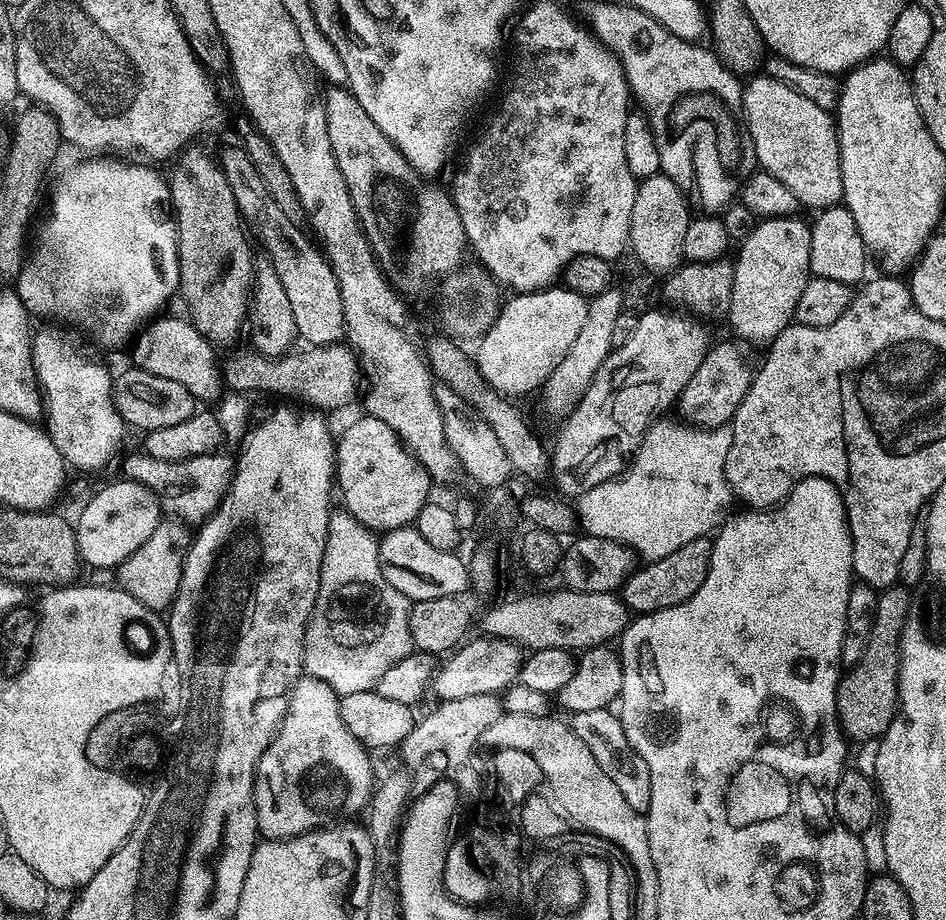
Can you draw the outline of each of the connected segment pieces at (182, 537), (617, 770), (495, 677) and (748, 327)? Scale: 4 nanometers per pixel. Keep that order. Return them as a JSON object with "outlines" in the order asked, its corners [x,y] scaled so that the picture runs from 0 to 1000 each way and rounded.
{"outlines":[[[[185,563],[170,564],[163,580],[159,580],[159,585],[154,585],[154,589],[150,589],[150,593],[146,593],[146,598],[142,598],[142,602],[137,602],[137,607],[130,609],[126,617],[122,618],[121,626],[127,629],[124,630],[126,638],[131,639],[133,646],[146,650],[146,654],[150,654],[150,659],[159,663],[172,666],[181,662],[188,646],[188,637],[192,633],[199,592],[204,586],[200,571]]],[[[646,768],[632,772],[615,772],[604,775],[603,786],[607,798],[615,802],[615,807],[628,820],[632,833],[641,837],[641,842],[653,854],[653,860],[658,862],[658,867],[662,867],[662,873],[670,876],[672,883],[684,884],[687,876],[687,837],[683,828],[666,811],[662,798],[658,793],[658,785],[654,777]]],[[[507,689],[504,692],[487,700],[470,716],[475,716],[470,722],[468,718],[464,723],[457,747],[462,762],[494,759],[500,754],[529,754],[549,740],[555,715],[551,701],[526,691]]],[[[841,235],[804,238],[797,254],[793,254],[793,259],[781,266],[782,275],[776,278],[776,315],[767,348],[774,351],[783,371],[811,375],[828,357],[838,351],[839,333],[844,333],[844,323],[858,299],[858,250],[853,238],[846,238]]]]}

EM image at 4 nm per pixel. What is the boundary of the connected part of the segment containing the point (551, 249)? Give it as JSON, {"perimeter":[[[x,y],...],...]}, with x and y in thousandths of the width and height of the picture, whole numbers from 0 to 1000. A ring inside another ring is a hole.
{"perimeter":[[[567,4],[554,18],[549,18],[550,27],[545,30],[545,84],[524,122],[524,127],[516,135],[516,140],[507,148],[507,153],[495,165],[495,175],[490,184],[478,196],[476,212],[482,221],[484,237],[488,237],[490,260],[497,270],[503,273],[508,288],[519,296],[520,301],[530,310],[545,313],[547,318],[569,317],[573,313],[587,310],[593,303],[598,288],[615,276],[628,276],[628,280],[636,280],[651,285],[665,268],[666,228],[670,224],[673,193],[666,189],[666,180],[662,180],[662,163],[659,153],[662,147],[662,128],[666,121],[666,101],[664,89],[654,68],[626,38],[625,34],[612,30],[588,4]]]}

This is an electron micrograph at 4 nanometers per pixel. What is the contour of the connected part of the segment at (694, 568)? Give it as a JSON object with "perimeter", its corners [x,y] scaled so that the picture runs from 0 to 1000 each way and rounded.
{"perimeter":[[[748,583],[734,585],[734,589],[725,589],[725,593],[712,598],[712,602],[704,602],[704,607],[673,616],[659,637],[658,651],[672,667],[693,665],[697,661],[717,659],[721,654],[725,654],[725,650],[729,650],[729,646],[736,645],[738,637],[742,637],[742,633],[746,633],[752,605],[753,587]]]}

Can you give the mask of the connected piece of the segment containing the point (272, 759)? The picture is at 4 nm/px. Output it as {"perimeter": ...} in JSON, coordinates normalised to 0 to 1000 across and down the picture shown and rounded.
{"perimeter":[[[318,734],[307,753],[304,773],[296,784],[292,799],[271,830],[268,867],[274,908],[280,913],[304,913],[308,909],[317,909],[365,889],[376,889],[381,882],[382,886],[395,860],[393,826],[389,822],[392,822],[390,814],[379,809],[374,798],[366,793],[366,785],[362,785],[359,758],[355,751],[332,735]]]}

